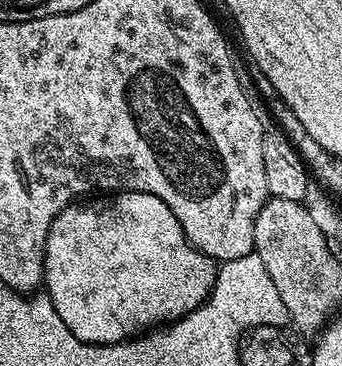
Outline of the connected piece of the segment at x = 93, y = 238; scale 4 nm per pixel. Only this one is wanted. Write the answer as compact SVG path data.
M115 192L103 195L101 198L90 198L85 202L72 203L54 219L46 239L44 288L50 297L56 314L60 314L64 326L68 326L68 330L72 330L72 334L76 334L78 340L83 340L86 344L121 344L137 337L144 330L141 330L141 328L150 325L151 322L160 322L163 318L173 321L180 320L190 312L196 311L210 297L210 291L214 288L214 279L218 276L218 270L219 265L211 256L204 255L200 249L190 243L176 218L176 214L172 214L170 207L164 202L160 202L160 198L156 198L156 194Z

